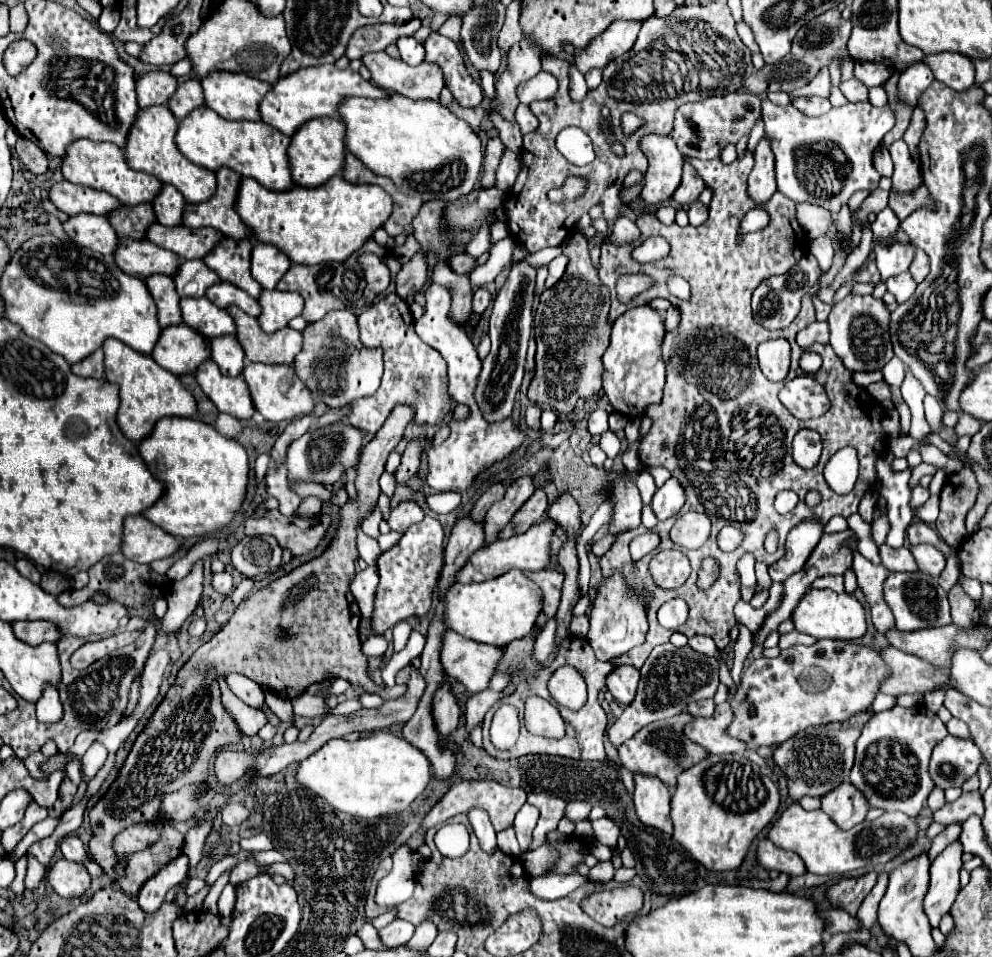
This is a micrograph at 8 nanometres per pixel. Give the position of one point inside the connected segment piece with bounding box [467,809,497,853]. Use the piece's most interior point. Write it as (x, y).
(482, 827)

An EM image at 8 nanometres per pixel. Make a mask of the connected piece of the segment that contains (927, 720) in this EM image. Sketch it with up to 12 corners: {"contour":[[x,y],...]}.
{"contour":[[925,705],[875,713],[851,783],[871,807],[919,815],[945,723]]}

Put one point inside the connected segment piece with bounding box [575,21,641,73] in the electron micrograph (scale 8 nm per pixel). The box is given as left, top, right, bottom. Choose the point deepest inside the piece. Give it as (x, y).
(619, 37)

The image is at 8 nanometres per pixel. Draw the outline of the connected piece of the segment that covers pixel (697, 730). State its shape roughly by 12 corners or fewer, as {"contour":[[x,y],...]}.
{"contour":[[729,703],[713,717],[695,715],[683,733],[709,753],[743,753],[745,743],[725,729],[733,719]]}

